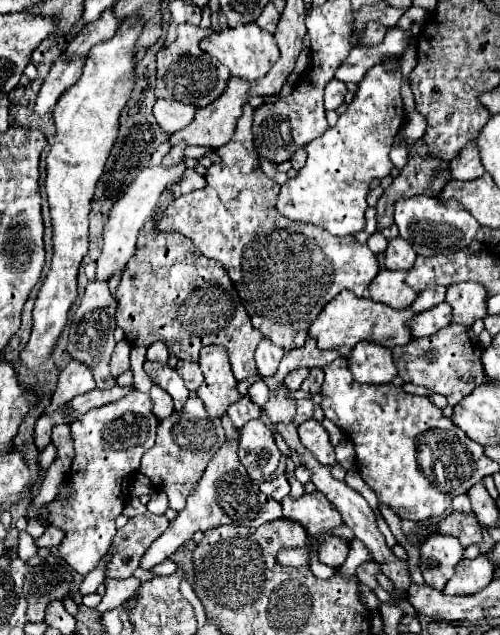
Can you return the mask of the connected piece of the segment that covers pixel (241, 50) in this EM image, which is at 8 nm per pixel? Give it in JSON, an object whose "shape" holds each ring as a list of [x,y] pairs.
{"shape":[[[246,23],[246,25],[238,25],[238,27],[228,27],[220,33],[214,33],[212,37],[206,37],[200,41],[200,47],[210,53],[212,57],[216,57],[222,65],[226,65],[230,69],[232,75],[240,77],[240,79],[260,79],[264,77],[272,63],[278,61],[280,51],[278,45],[274,41],[274,35],[268,31],[262,31],[256,23]]]}

